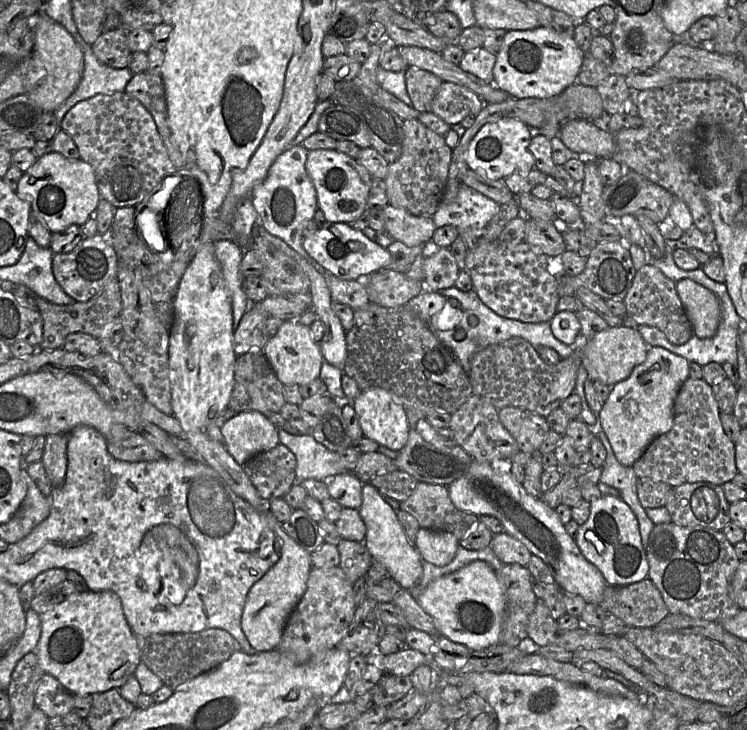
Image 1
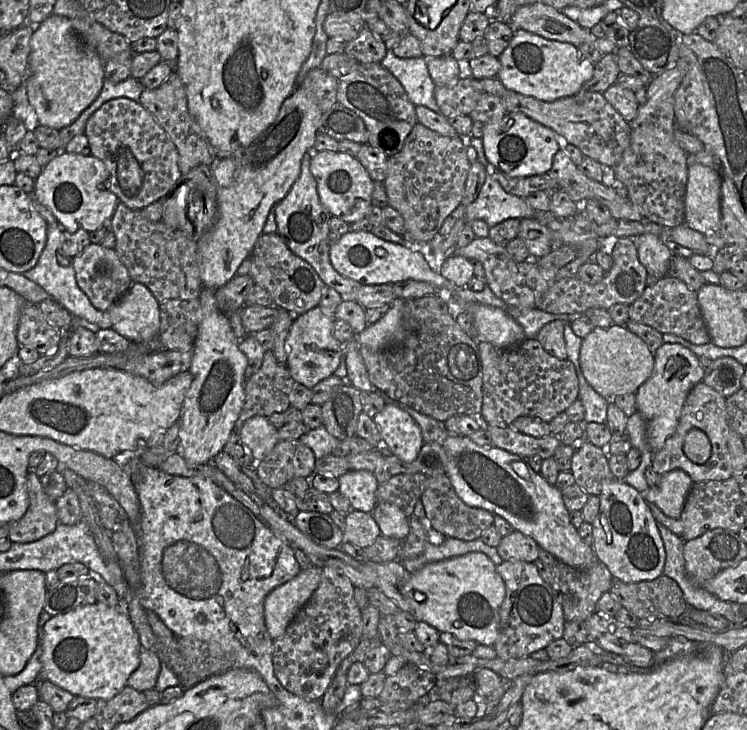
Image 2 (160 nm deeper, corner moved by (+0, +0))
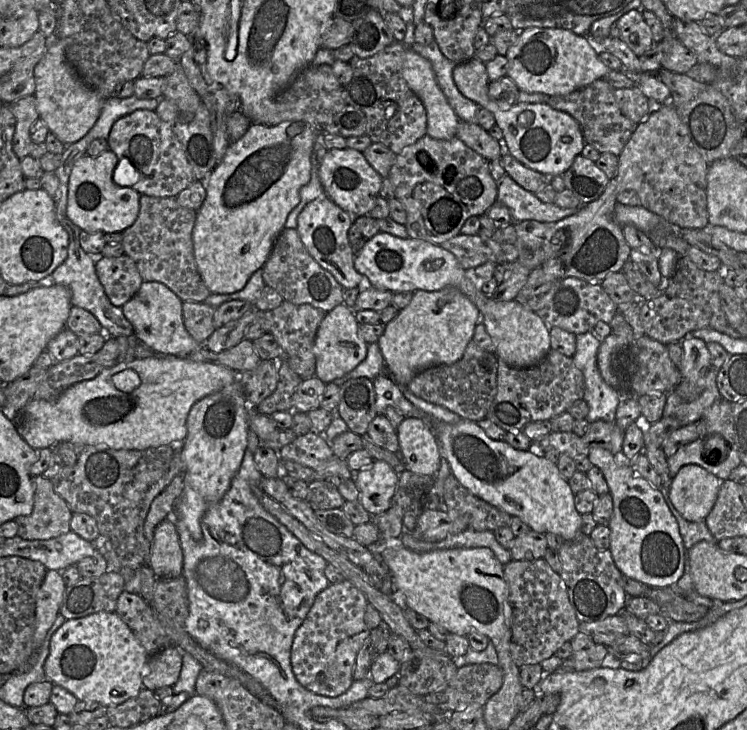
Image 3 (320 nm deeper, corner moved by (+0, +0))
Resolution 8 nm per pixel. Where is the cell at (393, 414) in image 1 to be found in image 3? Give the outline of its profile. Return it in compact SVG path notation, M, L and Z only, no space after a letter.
M406 417L396 428L396 434L405 468L418 475L432 476L435 483L435 475L440 469L441 461L438 439L436 439L433 429L421 419Z

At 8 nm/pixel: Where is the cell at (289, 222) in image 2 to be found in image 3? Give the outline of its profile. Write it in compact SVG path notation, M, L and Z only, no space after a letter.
M329 197L308 203L297 219L297 232L312 258L344 288L356 287L363 275L354 267L355 253L348 241L348 230L358 216L348 214Z

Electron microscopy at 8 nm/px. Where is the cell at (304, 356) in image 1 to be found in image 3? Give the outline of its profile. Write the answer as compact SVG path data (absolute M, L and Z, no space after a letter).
M340 304L325 314L317 329L313 347L315 377L326 384L353 370L367 355L368 344L359 335L359 323L354 312L353 308Z

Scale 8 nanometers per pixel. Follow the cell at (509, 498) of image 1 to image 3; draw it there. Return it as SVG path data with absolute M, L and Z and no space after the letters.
M379 375L372 381L377 415L384 415L388 407L393 407L404 418L417 418L428 423L444 449L452 475L473 495L519 517L536 532L553 533L565 541L582 534L581 514L574 504L575 494L568 480L560 474L556 462L489 438L475 421L460 419L457 423L445 423L432 419L405 398L392 377Z

